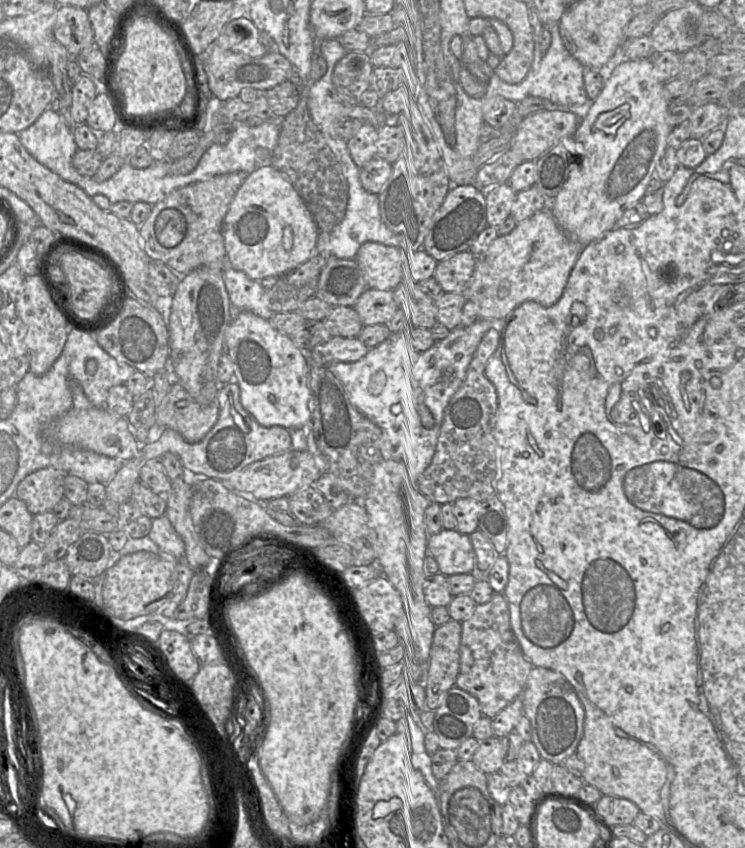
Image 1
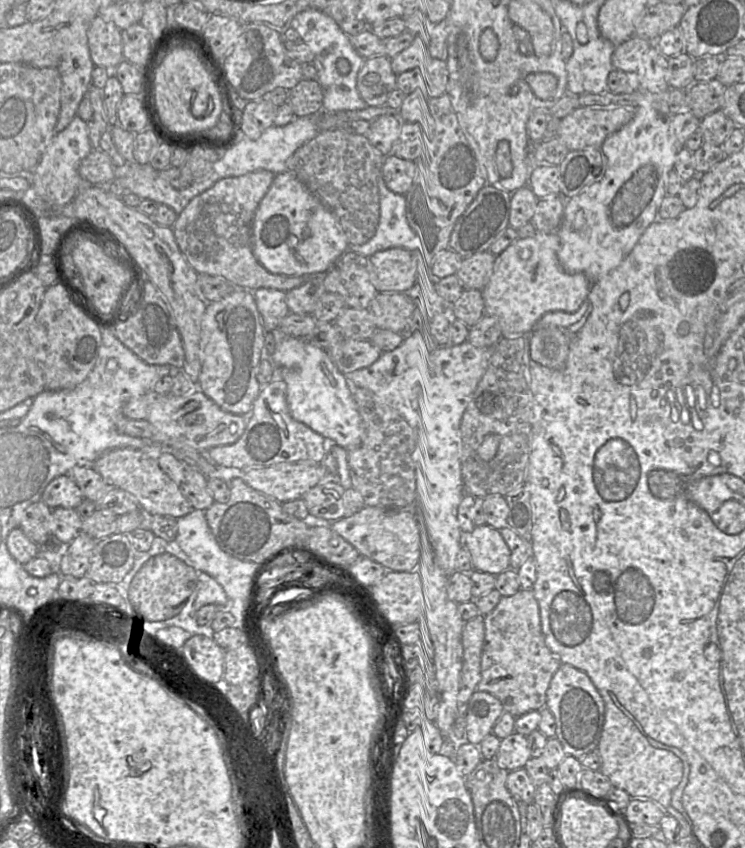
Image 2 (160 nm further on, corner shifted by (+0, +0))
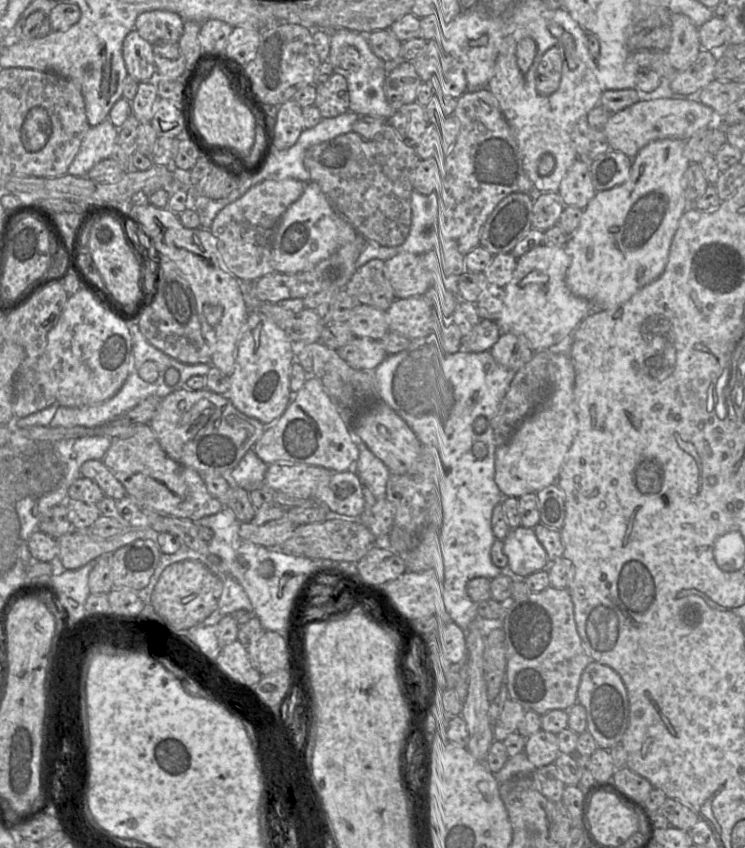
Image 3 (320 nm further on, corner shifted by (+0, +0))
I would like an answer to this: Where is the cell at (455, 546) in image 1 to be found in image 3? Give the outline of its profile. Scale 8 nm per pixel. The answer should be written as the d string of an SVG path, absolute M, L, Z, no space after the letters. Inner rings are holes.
M532 528L511 529L502 543L510 574L526 577L538 571L547 571L552 562Z

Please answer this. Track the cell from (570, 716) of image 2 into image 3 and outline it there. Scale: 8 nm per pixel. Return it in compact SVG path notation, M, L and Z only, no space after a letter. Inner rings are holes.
M591 662L582 673L577 691L577 704L586 712L586 732L590 733L598 748L609 749L619 745L629 722L629 700L626 687L619 674L607 665Z

